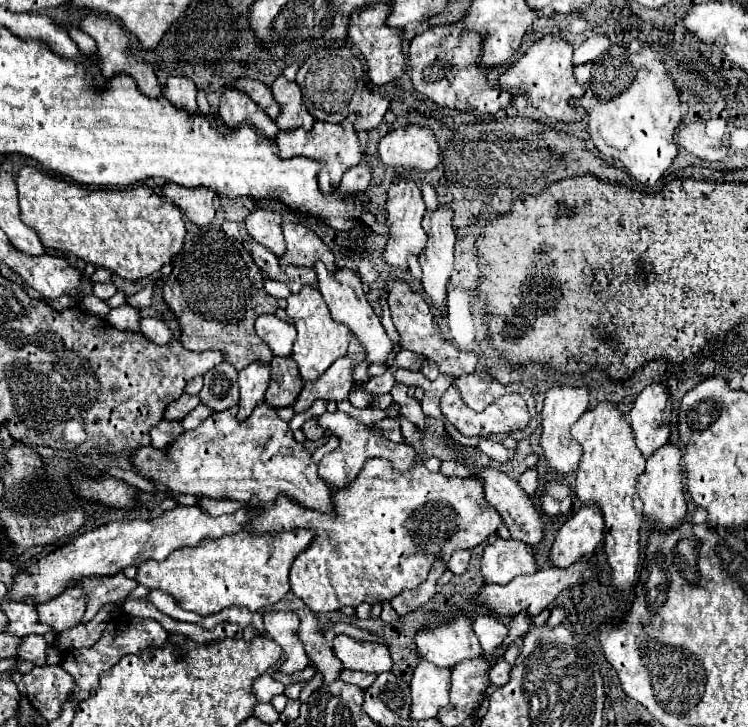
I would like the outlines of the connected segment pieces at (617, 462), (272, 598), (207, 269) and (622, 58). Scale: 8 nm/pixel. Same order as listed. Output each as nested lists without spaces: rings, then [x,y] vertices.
[[[609,401],[599,403],[595,409],[589,409],[581,415],[581,419],[571,427],[573,439],[583,447],[583,455],[577,467],[577,497],[583,503],[597,503],[601,507],[603,519],[605,519],[605,553],[607,553],[607,563],[613,569],[613,585],[619,591],[629,591],[635,583],[635,571],[639,565],[639,527],[641,527],[641,517],[643,517],[643,505],[641,499],[637,497],[637,477],[645,471],[645,459],[639,447],[635,445],[635,437],[631,435],[627,417],[613,407]]]
[[[297,529],[271,535],[259,535],[253,531],[239,531],[223,535],[219,539],[203,539],[203,547],[183,547],[173,551],[165,561],[145,561],[139,565],[135,581],[149,589],[161,589],[173,595],[179,607],[211,615],[227,607],[239,605],[249,611],[259,611],[277,603],[289,593],[289,569],[299,553],[303,553],[315,531]]]
[[[215,229],[205,233],[189,231],[183,249],[173,259],[173,271],[163,287],[163,299],[181,323],[181,343],[183,347],[187,347],[187,351],[225,351],[225,361],[231,363],[237,371],[241,371],[253,361],[269,363],[273,359],[271,349],[259,339],[253,323],[263,313],[275,313],[277,299],[263,289],[263,275],[259,267],[253,263],[251,253],[243,247],[239,239],[227,237],[223,231]]]
[[[637,43],[629,47],[611,45],[603,55],[607,55],[605,63],[601,63],[601,59],[597,57],[595,61],[575,67],[575,79],[585,89],[585,95],[581,99],[575,99],[575,107],[583,107],[587,111],[587,117],[579,121],[579,125],[585,129],[587,135],[591,135],[591,143],[595,143],[595,155],[603,159],[607,159],[609,155],[621,161],[639,183],[655,185],[677,157],[677,145],[673,135],[683,119],[679,89],[675,81],[669,77],[669,71],[661,55],[647,45],[637,45]]]

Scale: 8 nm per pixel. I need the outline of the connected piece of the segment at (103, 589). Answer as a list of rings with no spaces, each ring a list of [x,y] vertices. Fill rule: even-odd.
[[[123,573],[111,575],[111,577],[91,577],[83,579],[77,583],[81,589],[87,591],[89,601],[87,601],[87,611],[81,621],[91,621],[95,613],[103,605],[119,605],[125,603],[129,593],[137,587],[133,579],[127,579]]]

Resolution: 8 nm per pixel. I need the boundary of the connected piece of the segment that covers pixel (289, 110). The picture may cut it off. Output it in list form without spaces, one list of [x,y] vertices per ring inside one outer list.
[[[279,75],[271,85],[275,101],[281,105],[281,115],[277,117],[279,129],[297,129],[303,127],[305,131],[311,131],[315,119],[307,111],[303,103],[301,89],[295,81],[287,81],[283,75]]]

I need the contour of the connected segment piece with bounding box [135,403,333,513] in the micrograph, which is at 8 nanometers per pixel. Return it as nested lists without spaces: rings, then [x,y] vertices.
[[[259,403],[259,407],[255,407],[249,419],[237,421],[237,409],[239,407],[235,405],[223,413],[213,413],[197,429],[185,431],[177,441],[173,441],[167,455],[159,449],[153,449],[151,445],[141,447],[135,455],[135,465],[143,471],[143,475],[149,481],[163,483],[167,489],[175,493],[207,495],[213,499],[235,501],[249,501],[257,497],[261,503],[273,503],[279,495],[285,495],[301,507],[321,513],[333,513],[333,489],[325,483],[325,479],[317,475],[317,463],[311,459],[311,453],[305,449],[303,443],[295,441],[289,425],[283,419],[279,419],[277,411],[267,403]]]

